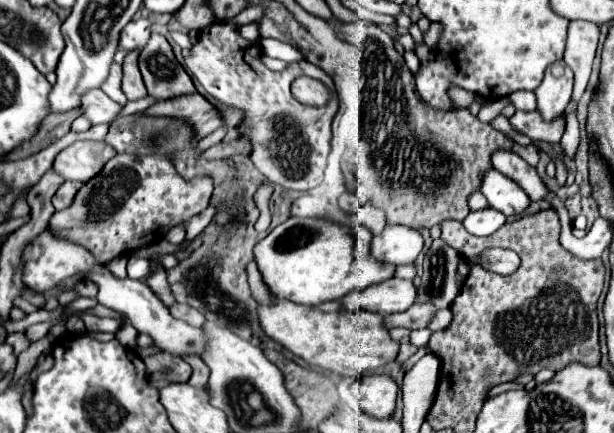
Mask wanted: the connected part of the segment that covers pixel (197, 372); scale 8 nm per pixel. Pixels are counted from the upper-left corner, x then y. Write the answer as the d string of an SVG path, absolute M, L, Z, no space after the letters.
M188 354L184 360L192 366L192 376L190 376L188 382L196 388L206 388L206 384L208 384L208 366L194 354Z

